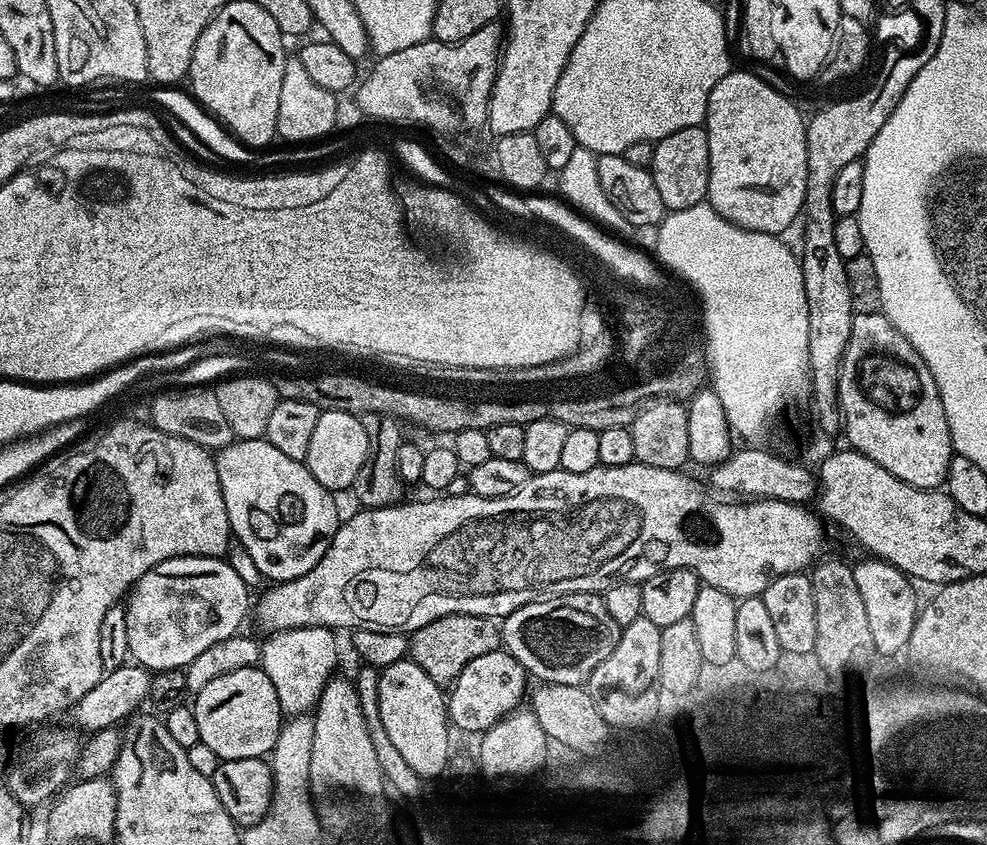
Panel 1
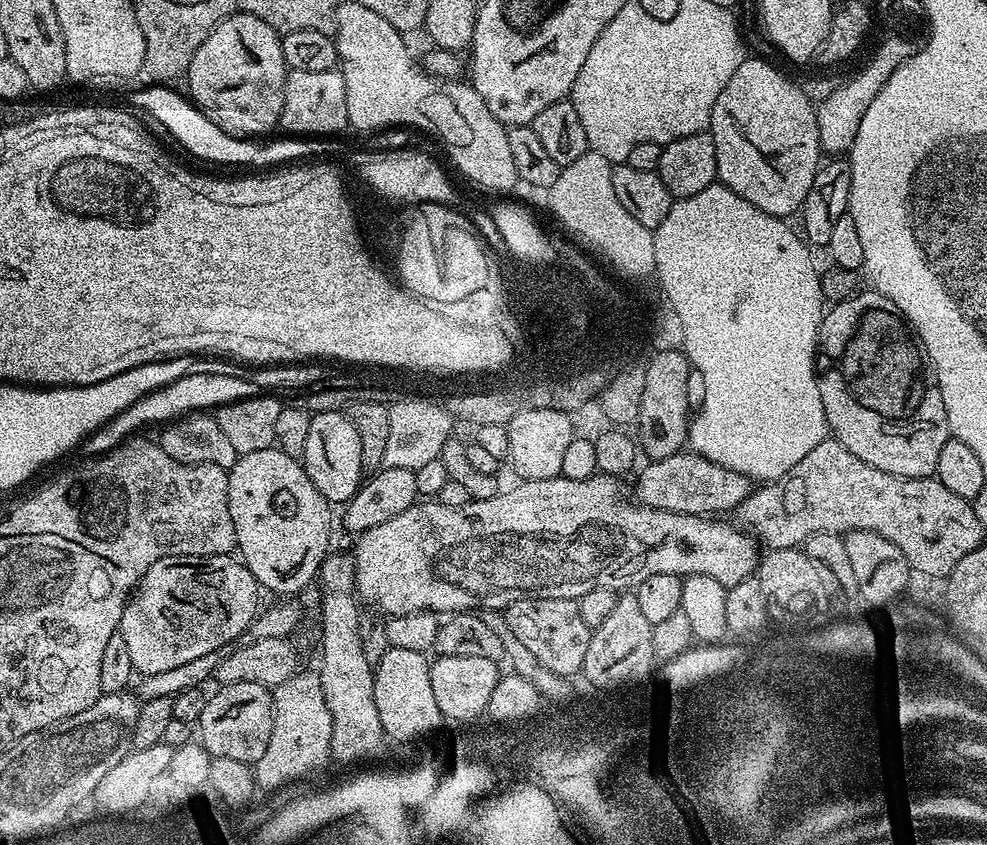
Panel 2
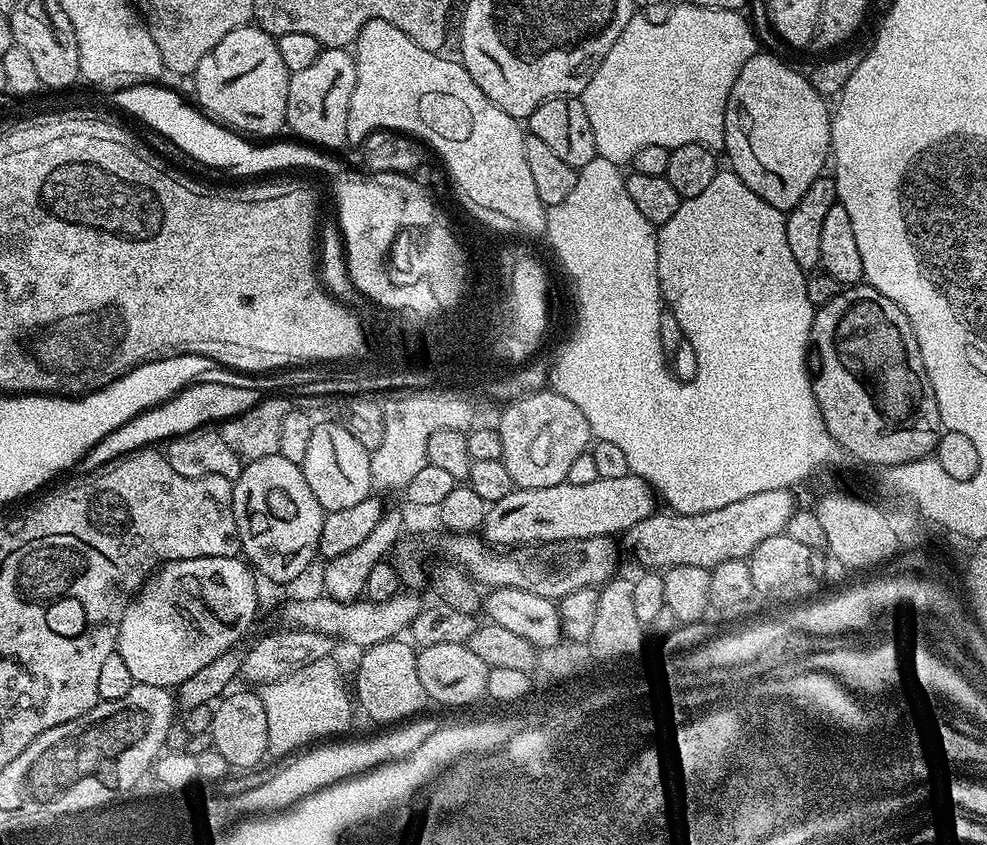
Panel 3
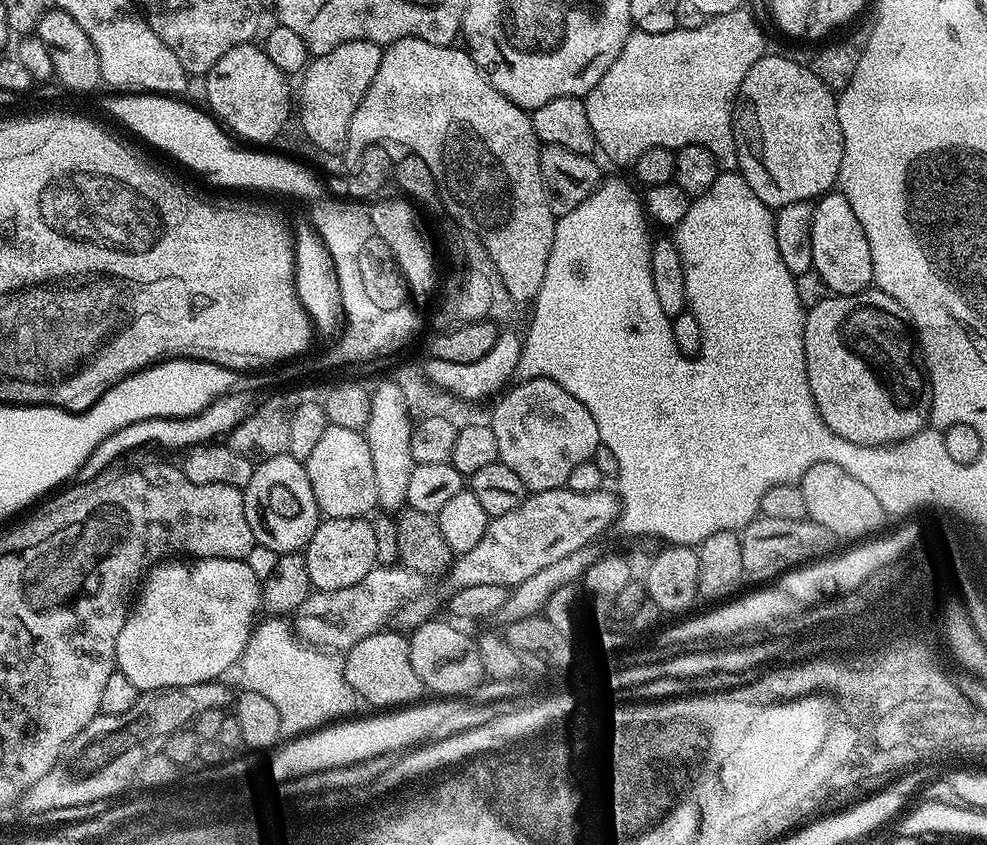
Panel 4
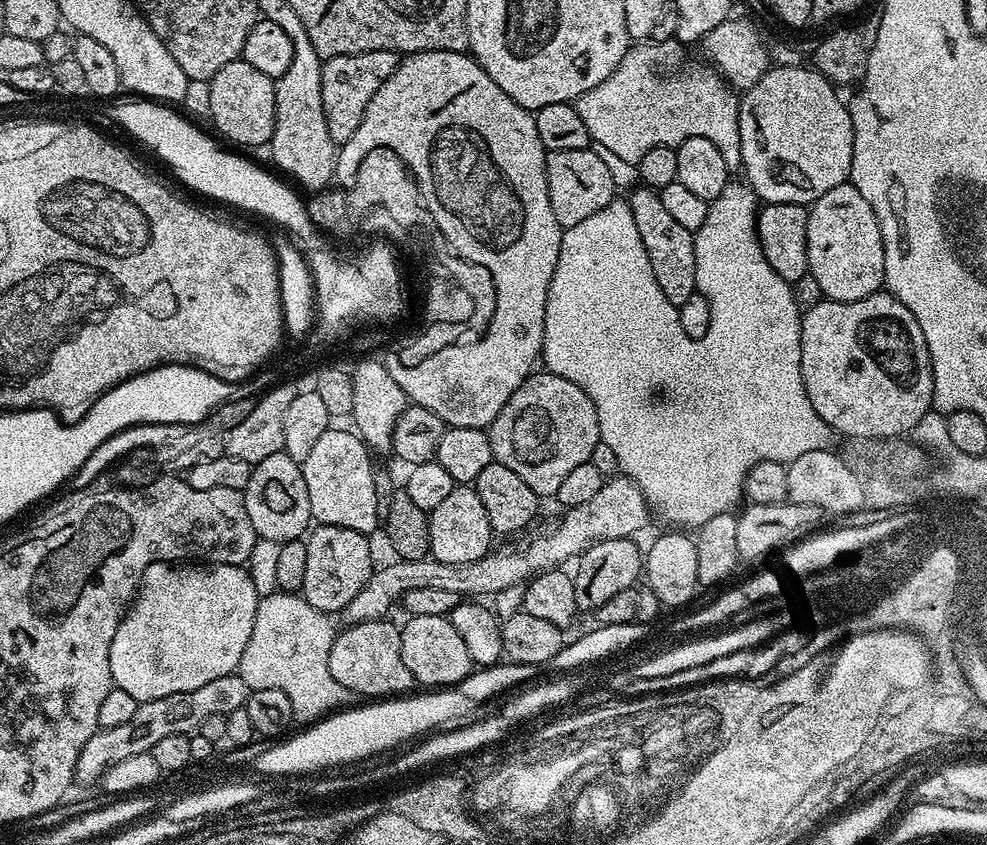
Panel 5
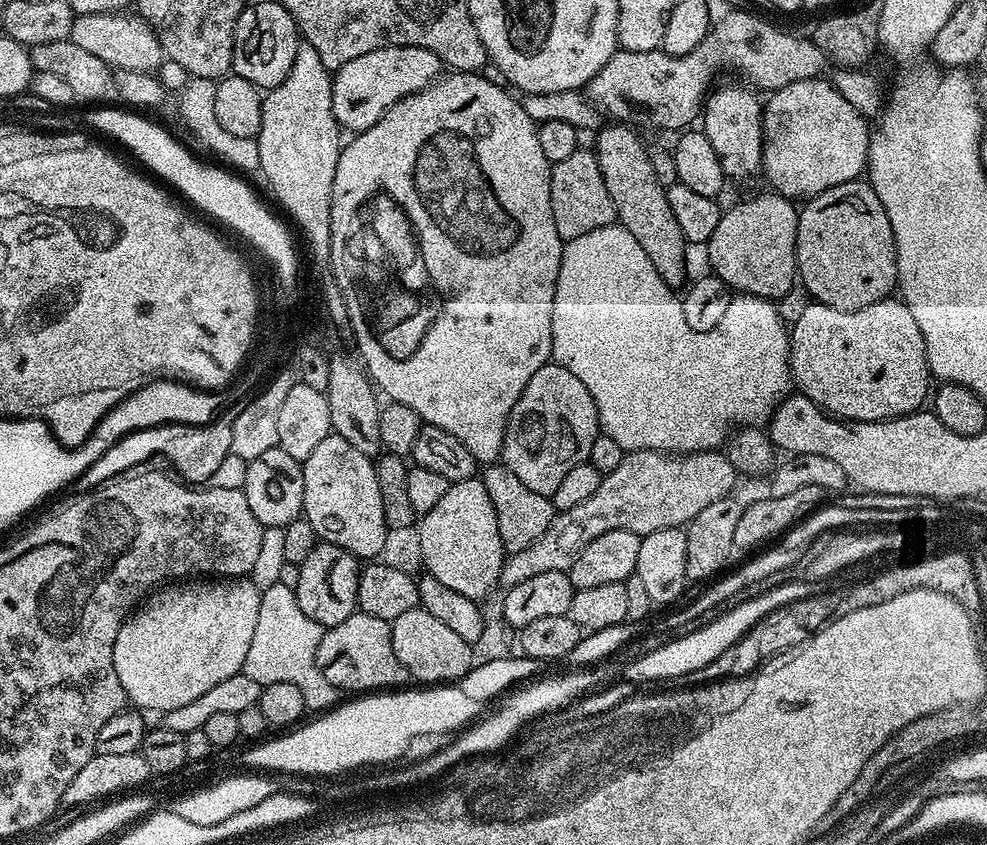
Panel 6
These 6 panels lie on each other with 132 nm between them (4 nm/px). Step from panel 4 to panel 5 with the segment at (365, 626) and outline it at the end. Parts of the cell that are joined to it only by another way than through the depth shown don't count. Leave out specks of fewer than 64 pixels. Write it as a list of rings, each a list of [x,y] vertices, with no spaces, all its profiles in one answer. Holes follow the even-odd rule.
[[[620,474],[615,478],[605,479],[602,490],[598,490],[598,495],[595,498],[590,498],[590,502],[586,502],[586,506],[574,506],[567,509],[563,515],[564,517],[553,528],[548,528],[545,532],[540,532],[537,536],[522,541],[520,545],[510,550],[493,551],[489,555],[478,558],[478,562],[451,564],[450,562],[438,562],[431,558],[425,558],[423,560],[400,560],[394,566],[375,570],[372,577],[366,582],[366,586],[362,586],[362,590],[358,590],[358,594],[354,594],[354,598],[350,598],[350,602],[344,607],[343,623],[345,625],[361,624],[367,620],[385,619],[389,615],[388,611],[395,604],[397,607],[407,592],[422,590],[424,586],[430,586],[433,590],[450,590],[450,594],[454,594],[457,598],[488,598],[484,596],[496,596],[499,592],[510,591],[511,588],[518,587],[517,589],[519,589],[521,586],[527,585],[533,576],[539,576],[541,572],[559,569],[564,566],[567,560],[575,561],[590,546],[594,546],[598,542],[627,540],[635,537],[637,535],[635,532],[640,532],[647,526],[650,509],[648,503],[644,501],[642,490],[638,490],[638,486],[633,480]]]

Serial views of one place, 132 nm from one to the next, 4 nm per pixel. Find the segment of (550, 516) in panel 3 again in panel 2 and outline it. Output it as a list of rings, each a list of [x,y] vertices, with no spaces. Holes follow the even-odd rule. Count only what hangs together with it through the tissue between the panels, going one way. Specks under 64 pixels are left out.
[[[681,450],[668,458],[649,461],[645,465],[639,469],[641,472],[633,495],[637,503],[654,509],[691,516],[726,514],[726,511],[735,511],[737,505],[752,491],[749,477],[720,467],[690,450]]]

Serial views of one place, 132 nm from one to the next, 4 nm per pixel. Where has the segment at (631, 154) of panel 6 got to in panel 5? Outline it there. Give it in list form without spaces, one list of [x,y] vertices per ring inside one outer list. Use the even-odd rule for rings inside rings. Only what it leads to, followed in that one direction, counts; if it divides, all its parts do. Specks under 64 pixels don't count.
[[[636,186],[632,193],[626,196],[630,212],[634,214],[634,222],[638,226],[638,234],[642,234],[642,246],[646,246],[646,258],[650,258],[650,270],[654,270],[654,282],[658,282],[658,290],[662,290],[662,294],[666,294],[666,298],[670,298],[670,302],[679,306],[682,302],[687,302],[691,296],[697,295],[696,279],[694,278],[694,234],[690,230],[686,230],[686,226],[681,226],[670,213],[666,211],[666,206],[662,206],[662,198],[659,191],[654,188],[646,188],[643,186]]]

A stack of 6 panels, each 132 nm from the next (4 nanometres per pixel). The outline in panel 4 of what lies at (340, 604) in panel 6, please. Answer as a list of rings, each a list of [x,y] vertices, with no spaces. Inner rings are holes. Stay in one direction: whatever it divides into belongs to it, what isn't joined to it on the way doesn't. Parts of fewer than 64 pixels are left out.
[[[355,516],[321,519],[302,555],[312,588],[318,592],[333,592],[342,590],[345,586],[354,586],[354,582],[362,582],[362,578],[366,578],[366,574],[370,574],[370,570],[377,567],[376,553],[377,539],[373,521],[363,516]]]

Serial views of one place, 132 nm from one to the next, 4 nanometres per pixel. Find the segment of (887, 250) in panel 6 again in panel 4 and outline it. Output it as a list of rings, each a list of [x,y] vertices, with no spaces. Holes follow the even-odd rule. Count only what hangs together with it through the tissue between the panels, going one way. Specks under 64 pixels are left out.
[[[839,190],[826,192],[815,201],[812,245],[812,267],[818,274],[822,274],[822,282],[826,282],[829,293],[849,296],[869,291],[874,274],[870,242],[866,242],[866,230],[862,230],[862,222],[858,222],[853,207],[850,206],[850,202],[846,202]]]

